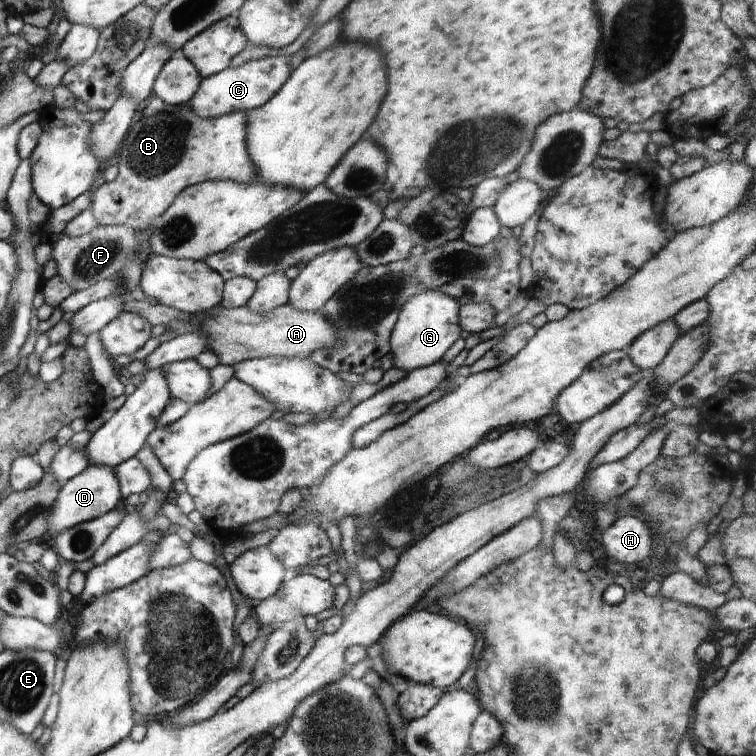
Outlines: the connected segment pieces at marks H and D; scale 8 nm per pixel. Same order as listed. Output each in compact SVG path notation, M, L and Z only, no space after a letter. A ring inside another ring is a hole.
M634 516L618 517L602 535L606 554L615 561L636 564L654 555L652 530Z
M88 464L83 472L61 486L58 500L52 506L52 514L50 514L50 520L48 520L48 533L52 537L58 536L60 532L66 532L68 528L74 528L82 522L99 518L116 509L122 498L120 482L118 482L114 470L106 468L106 466Z

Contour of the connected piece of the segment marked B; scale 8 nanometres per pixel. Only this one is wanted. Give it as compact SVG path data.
M152 96L137 113L136 120L120 143L119 173L114 180L96 184L90 210L98 225L130 226L144 232L170 207L186 187L204 181L256 180L257 170L247 147L247 111L203 119L184 103L172 106Z

